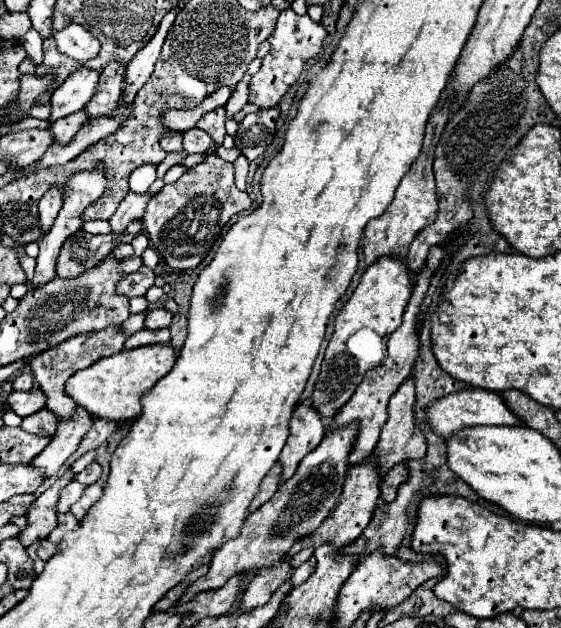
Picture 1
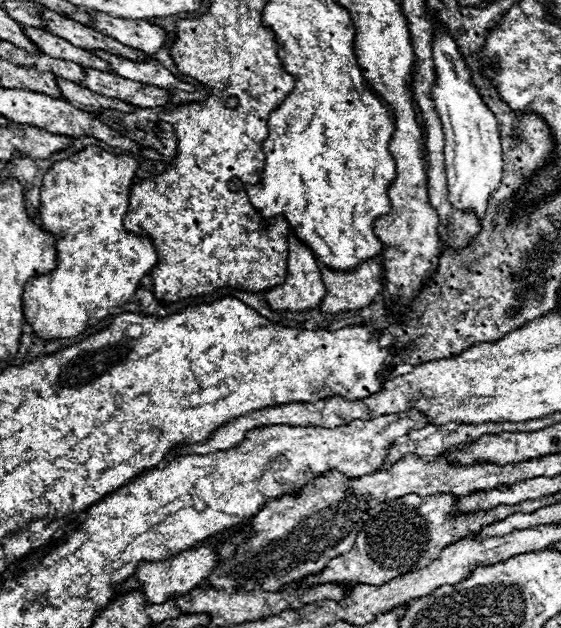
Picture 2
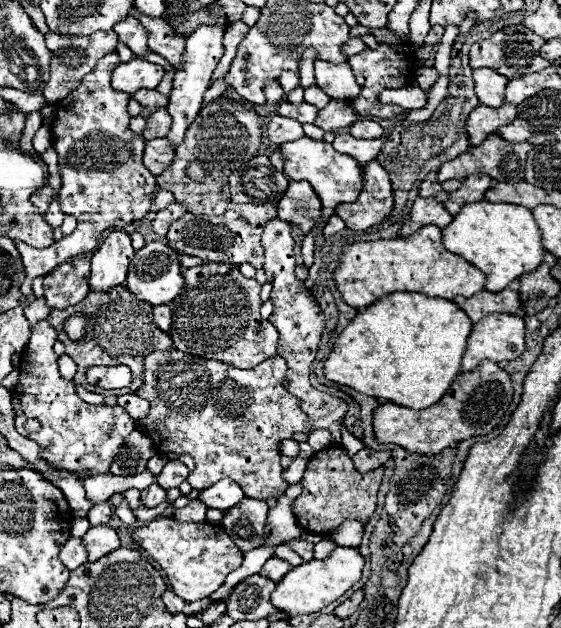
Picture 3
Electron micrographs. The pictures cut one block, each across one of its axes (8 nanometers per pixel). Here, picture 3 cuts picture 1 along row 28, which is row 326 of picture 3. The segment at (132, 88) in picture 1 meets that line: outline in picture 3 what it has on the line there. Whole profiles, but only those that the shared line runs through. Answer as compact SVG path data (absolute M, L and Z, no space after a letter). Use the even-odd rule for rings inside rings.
M154 306L152 312L154 312L154 322L156 322L156 326L166 332L166 330L170 328L170 318L172 318L170 308L168 308L168 306Z

